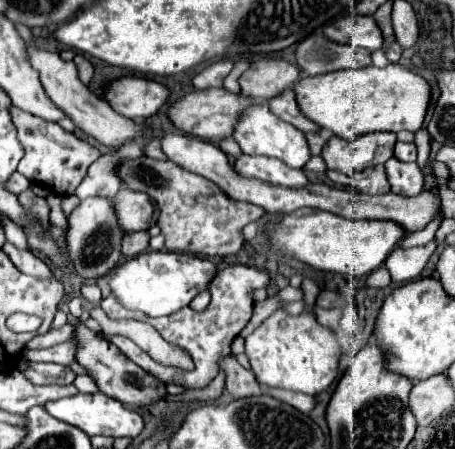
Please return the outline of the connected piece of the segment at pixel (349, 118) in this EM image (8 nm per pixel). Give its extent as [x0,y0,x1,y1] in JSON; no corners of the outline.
[294,62,432,140]

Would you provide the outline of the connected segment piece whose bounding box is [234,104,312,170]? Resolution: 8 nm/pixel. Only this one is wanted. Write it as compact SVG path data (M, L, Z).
M254 104L254 108L248 108L240 122L236 124L234 130L234 140L240 144L244 154L254 154L254 156L270 156L282 160L288 168L304 168L304 164L310 160L310 146L306 140L306 134L294 128L292 124L286 124L278 120L266 104Z

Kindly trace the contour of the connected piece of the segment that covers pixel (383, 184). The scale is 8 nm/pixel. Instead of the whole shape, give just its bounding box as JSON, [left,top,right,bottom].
[350,164,390,196]

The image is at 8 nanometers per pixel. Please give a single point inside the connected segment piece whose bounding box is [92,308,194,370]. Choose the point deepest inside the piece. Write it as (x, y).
(143, 334)

